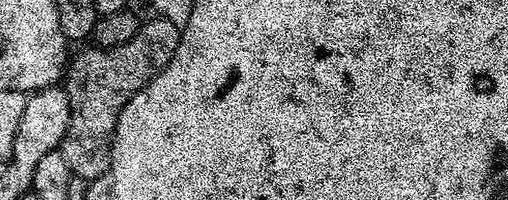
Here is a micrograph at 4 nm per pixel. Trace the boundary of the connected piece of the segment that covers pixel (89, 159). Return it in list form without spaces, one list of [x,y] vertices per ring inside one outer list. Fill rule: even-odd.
[[[159,16],[145,21],[140,29],[135,32],[130,40],[121,46],[112,46],[108,49],[93,48],[84,50],[81,54],[73,53],[66,67],[66,73],[62,79],[62,85],[70,100],[70,124],[68,131],[61,142],[59,150],[62,156],[66,156],[66,164],[70,164],[70,172],[78,177],[89,179],[102,176],[108,170],[110,164],[110,152],[112,151],[112,135],[116,133],[118,116],[122,116],[122,108],[133,98],[137,92],[144,89],[162,68],[174,56],[174,52],[180,43],[181,27],[174,25],[170,20]]]

